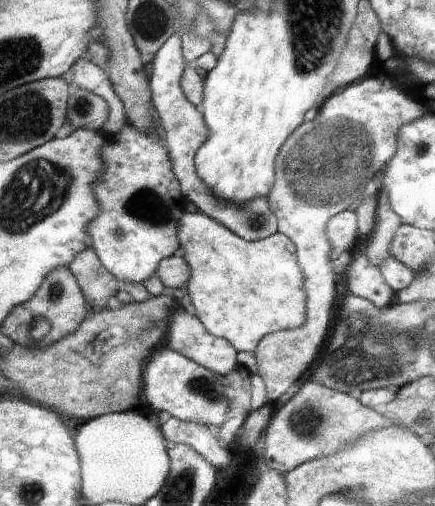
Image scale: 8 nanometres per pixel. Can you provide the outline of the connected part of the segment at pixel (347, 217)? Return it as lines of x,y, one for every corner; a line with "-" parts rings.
353,211
339,212
327,222
327,238
331,244
331,259
335,262
341,252
353,248
357,240
357,216

